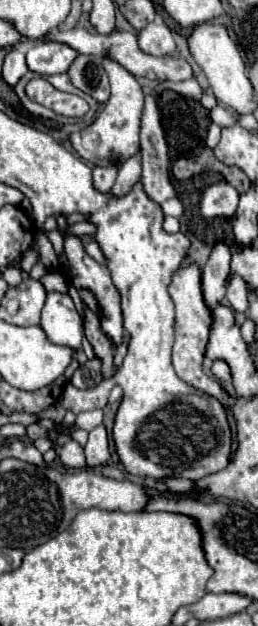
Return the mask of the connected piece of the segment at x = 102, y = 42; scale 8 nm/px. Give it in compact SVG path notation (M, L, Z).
M76 26L72 30L64 30L64 32L56 32L54 36L50 36L48 40L56 40L56 42L62 42L66 46L70 46L72 50L76 50L78 54L92 54L92 56L98 56L98 58L110 58L110 60L116 60L120 66L124 66L130 74L134 76L142 76L142 78L148 78L148 80L174 80L174 82L180 82L180 80L188 80L192 78L192 68L186 60L180 60L180 58L156 58L156 56L150 56L146 52L140 50L138 46L138 40L132 32L126 32L126 30L114 30L110 34L98 34L94 30L86 30L82 26Z

